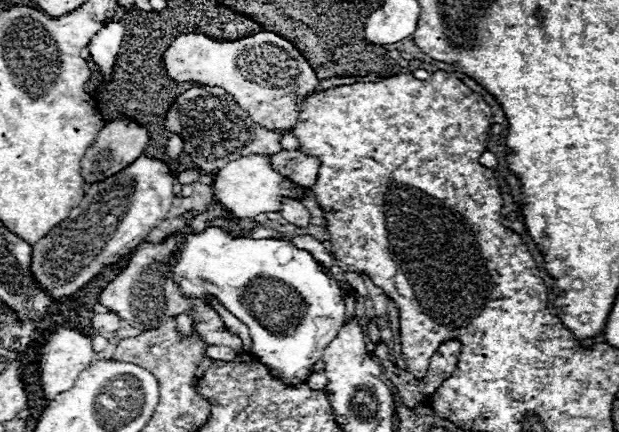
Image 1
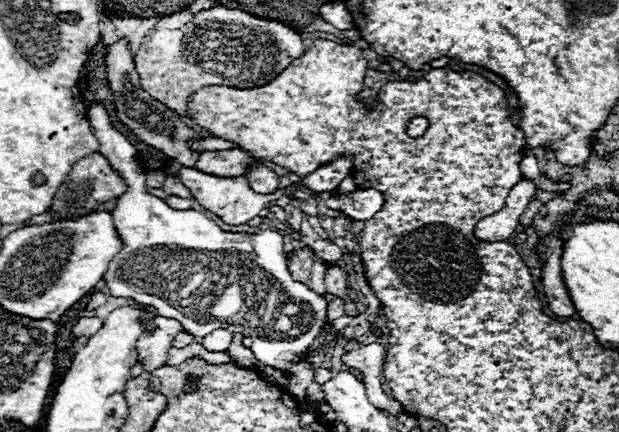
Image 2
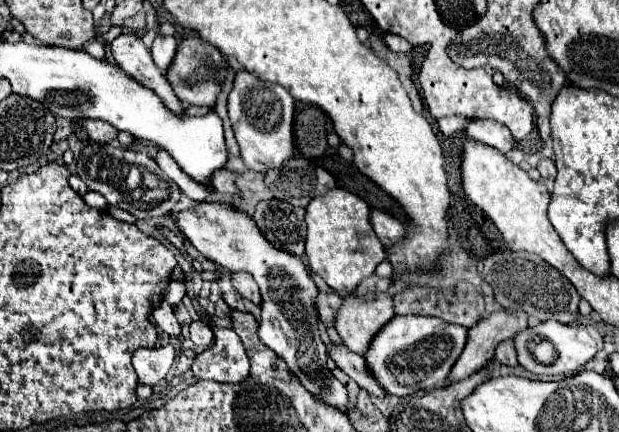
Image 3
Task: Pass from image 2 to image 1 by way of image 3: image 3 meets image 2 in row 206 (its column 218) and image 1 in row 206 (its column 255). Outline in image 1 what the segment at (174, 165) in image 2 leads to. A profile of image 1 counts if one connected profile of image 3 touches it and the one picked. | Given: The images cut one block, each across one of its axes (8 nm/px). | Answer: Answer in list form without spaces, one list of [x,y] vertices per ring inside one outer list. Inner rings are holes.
[[[260,154],[240,156],[238,160],[228,162],[224,168],[218,170],[216,180],[214,180],[214,184],[212,184],[210,190],[212,190],[212,196],[224,208],[228,208],[228,212],[232,212],[236,218],[254,218],[258,214],[278,212],[282,196],[300,198],[304,194],[302,186],[286,180],[280,172],[272,170],[268,158],[260,156]]]

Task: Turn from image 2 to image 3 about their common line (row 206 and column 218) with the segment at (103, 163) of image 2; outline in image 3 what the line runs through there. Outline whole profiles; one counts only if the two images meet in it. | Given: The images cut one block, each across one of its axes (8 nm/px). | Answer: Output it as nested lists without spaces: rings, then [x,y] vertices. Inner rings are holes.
[[[188,36],[178,44],[174,64],[170,64],[170,68],[166,70],[166,80],[170,82],[176,96],[184,104],[214,108],[220,92],[220,76],[224,74],[224,68],[226,68],[226,60],[212,44],[206,44],[206,40],[198,36]]]

